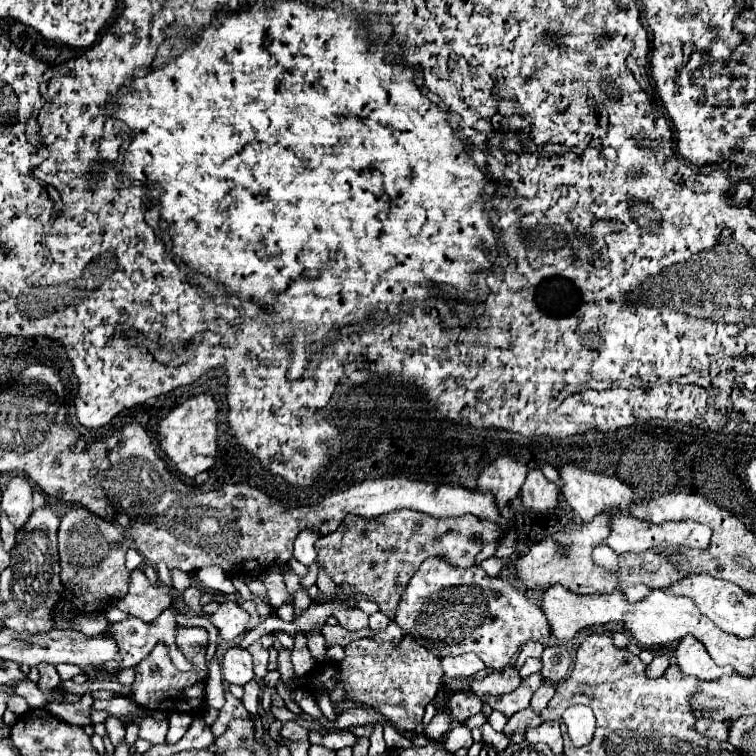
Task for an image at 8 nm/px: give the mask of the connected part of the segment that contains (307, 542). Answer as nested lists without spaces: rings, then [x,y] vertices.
[[[301,533],[297,539],[295,539],[295,553],[293,553],[293,559],[297,559],[299,563],[303,565],[315,565],[315,557],[317,557],[317,551],[315,551],[315,533]]]

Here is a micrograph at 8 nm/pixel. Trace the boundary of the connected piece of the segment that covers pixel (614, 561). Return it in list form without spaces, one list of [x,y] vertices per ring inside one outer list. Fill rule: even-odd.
[[[599,545],[592,552],[594,563],[608,571],[615,572],[618,569],[618,555],[609,547]]]

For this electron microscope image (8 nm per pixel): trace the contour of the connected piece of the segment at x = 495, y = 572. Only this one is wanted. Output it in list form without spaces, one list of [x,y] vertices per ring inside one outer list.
[[[489,557],[489,559],[487,559],[487,561],[483,561],[479,567],[481,567],[487,575],[497,577],[500,574],[501,565],[503,565],[503,561],[501,561],[501,559],[497,559],[497,557]]]

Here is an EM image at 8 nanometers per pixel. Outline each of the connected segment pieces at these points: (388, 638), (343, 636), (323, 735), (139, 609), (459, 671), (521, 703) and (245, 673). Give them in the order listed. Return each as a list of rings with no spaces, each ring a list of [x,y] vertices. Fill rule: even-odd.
[[[391,621],[391,623],[389,623],[389,627],[387,627],[383,633],[379,633],[379,637],[381,637],[381,641],[385,641],[385,643],[399,645],[399,643],[401,643],[401,639],[403,639],[403,633],[401,633],[401,629]]]
[[[323,625],[323,637],[325,637],[325,645],[327,647],[331,647],[331,645],[341,645],[341,647],[345,647],[345,645],[349,645],[349,643],[353,639],[363,639],[363,637],[375,637],[369,629],[361,629],[361,631],[357,631],[357,633],[350,633],[349,631],[343,629],[341,625],[333,625],[333,627],[329,627],[329,625]]]
[[[325,729],[321,731],[311,731],[309,733],[309,741],[311,743],[319,743],[319,745],[325,745],[327,749],[341,749],[341,747],[353,747],[357,737],[353,733],[349,733],[347,729],[345,731],[335,731],[335,733],[329,733]]]
[[[135,569],[131,573],[129,591],[125,597],[115,601],[115,607],[125,611],[131,617],[137,617],[145,623],[153,623],[163,609],[167,609],[173,601],[169,587],[151,587],[145,573]]]
[[[465,653],[459,657],[447,657],[441,659],[441,667],[447,679],[463,679],[463,677],[473,677],[475,673],[483,671],[485,665],[475,653]]]
[[[533,673],[527,679],[523,679],[515,691],[507,693],[507,695],[495,695],[495,697],[485,695],[483,699],[489,703],[489,707],[493,711],[501,711],[505,717],[511,717],[513,713],[529,707],[529,701],[531,701],[533,693],[539,689],[541,681],[543,681],[541,673]]]
[[[233,647],[223,657],[223,679],[231,685],[245,685],[253,679],[253,663],[247,649]]]

